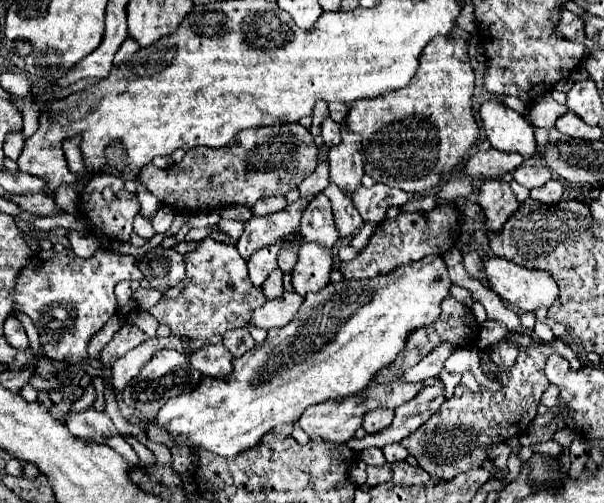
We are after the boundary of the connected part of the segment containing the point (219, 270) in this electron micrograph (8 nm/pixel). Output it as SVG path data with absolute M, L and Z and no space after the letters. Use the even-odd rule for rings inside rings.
M206 237L194 253L186 255L186 279L170 287L150 313L158 323L168 325L174 335L188 337L198 345L208 345L220 343L228 329L246 327L252 309L260 307L264 301L262 289L250 283L246 261L240 257L238 249Z

